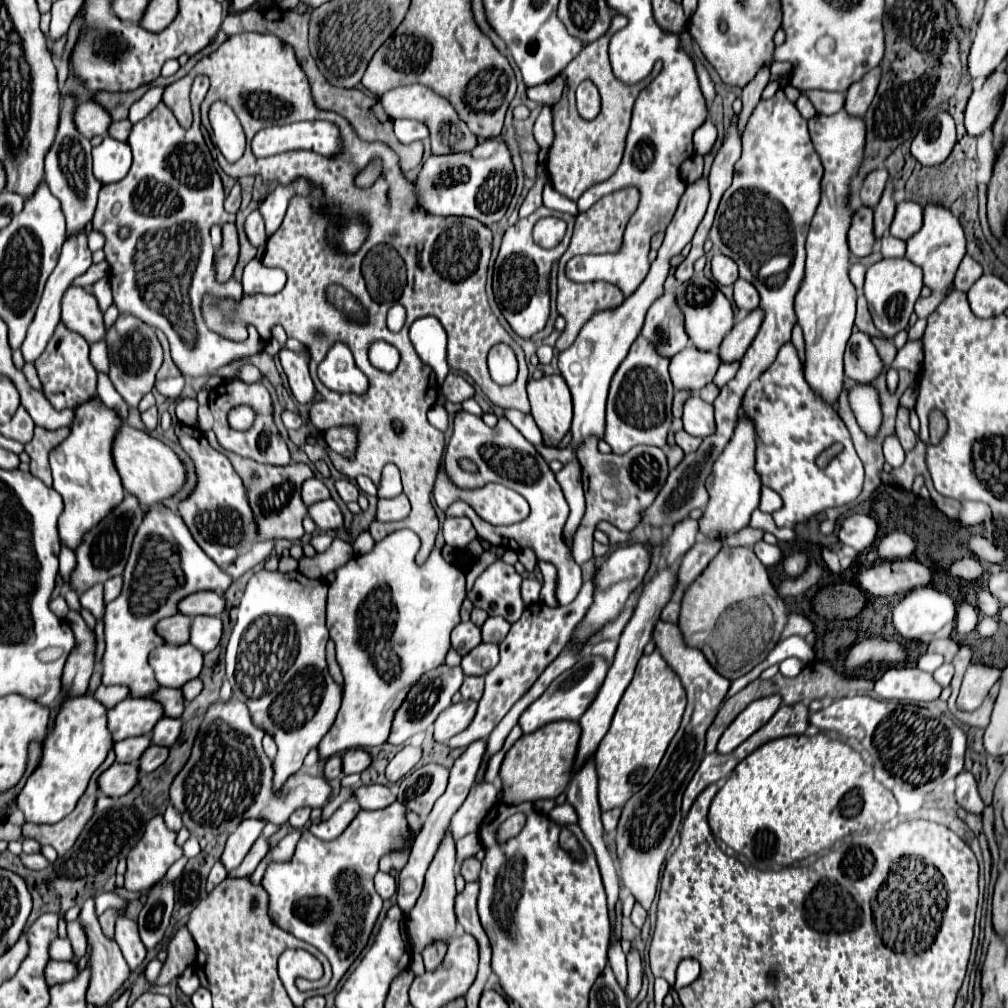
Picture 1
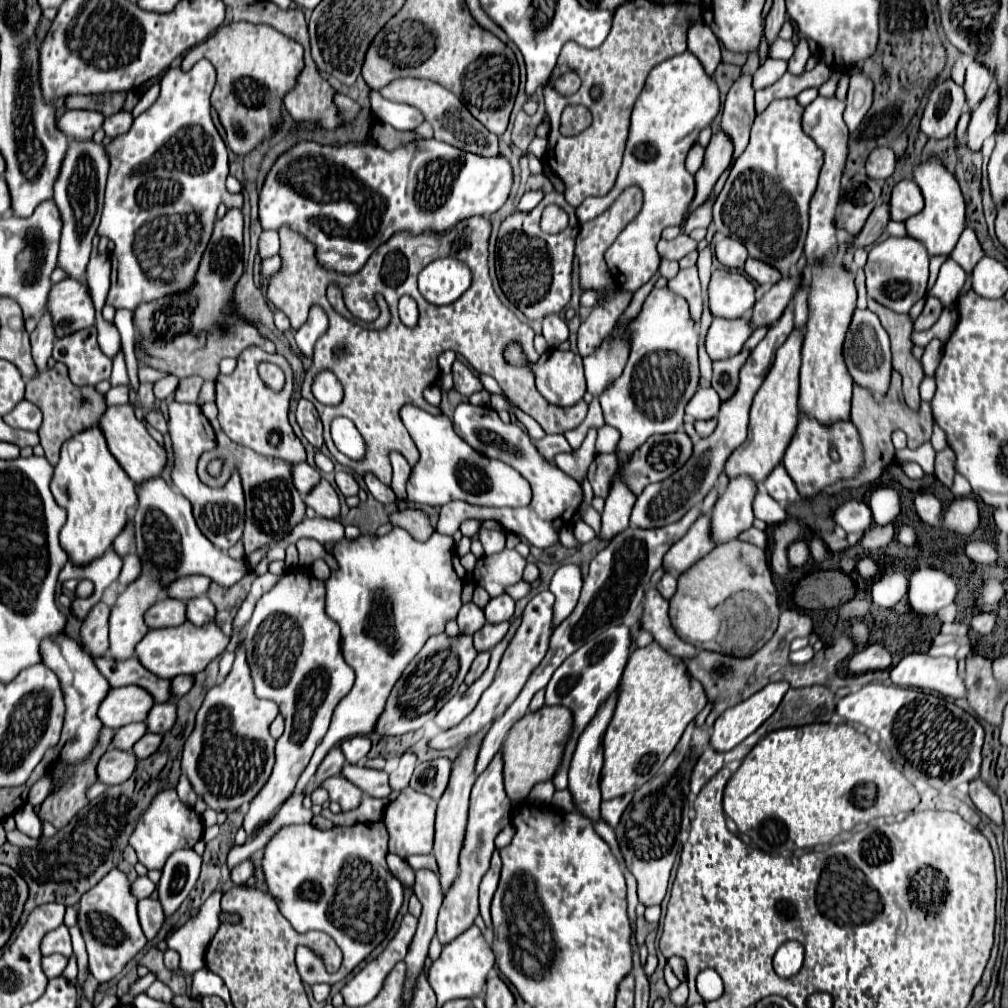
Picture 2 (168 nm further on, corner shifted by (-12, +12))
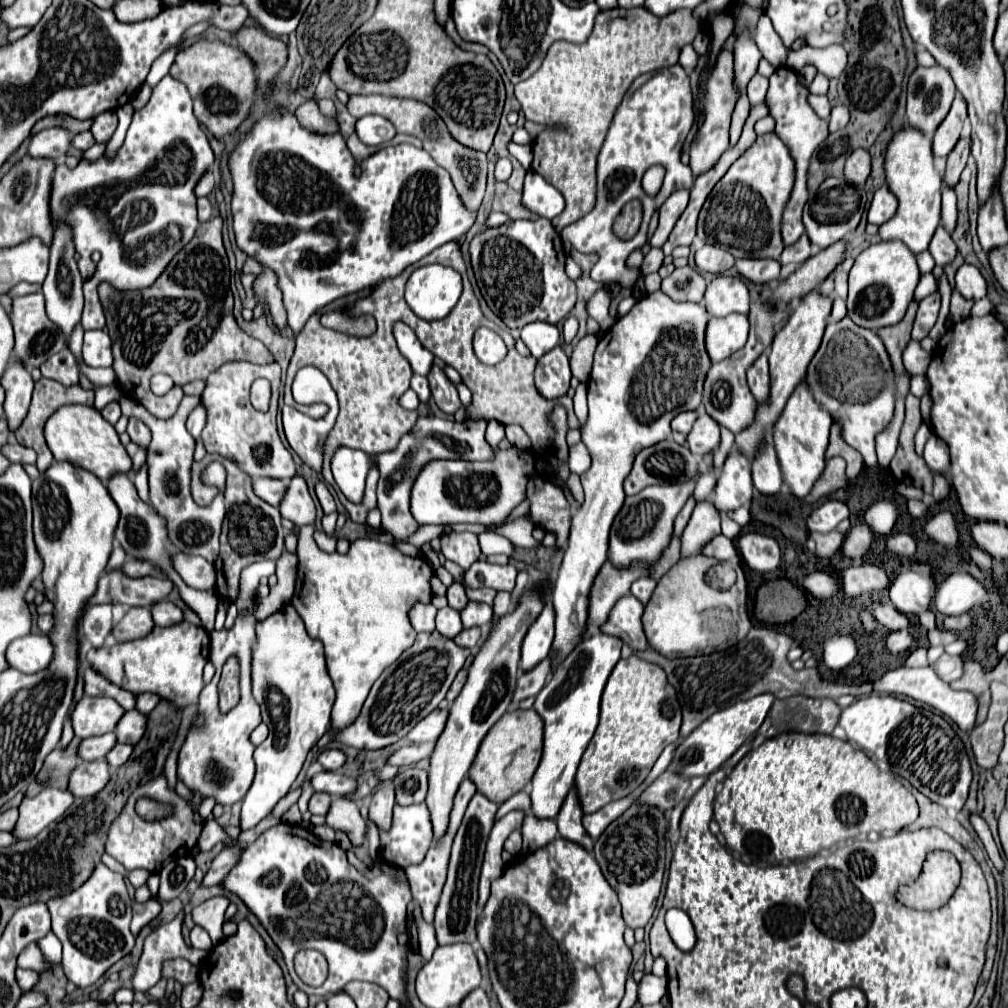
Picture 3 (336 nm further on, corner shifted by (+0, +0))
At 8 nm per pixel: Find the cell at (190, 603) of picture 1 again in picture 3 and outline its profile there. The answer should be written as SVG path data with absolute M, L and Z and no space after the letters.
M108 569L98 581L98 591L90 603L124 603L130 607L150 607L168 597L172 591L168 579L140 577L132 579L122 569Z

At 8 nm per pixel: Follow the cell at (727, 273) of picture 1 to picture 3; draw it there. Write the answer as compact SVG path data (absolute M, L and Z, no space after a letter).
M704 245L702 249L698 249L694 253L694 261L700 271L708 271L714 275L722 275L734 265L734 257L716 245Z

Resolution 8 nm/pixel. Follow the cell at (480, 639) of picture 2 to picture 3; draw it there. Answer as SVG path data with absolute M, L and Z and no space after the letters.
M470 627L470 629L462 629L456 637L454 637L454 643L460 645L460 647L468 647L472 649L478 641L480 641L480 627Z

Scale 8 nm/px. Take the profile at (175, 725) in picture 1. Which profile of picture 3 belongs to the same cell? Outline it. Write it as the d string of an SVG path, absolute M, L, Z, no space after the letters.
M136 709L126 711L116 725L116 739L118 743L138 743L142 739L142 731L146 731L146 715L138 713Z

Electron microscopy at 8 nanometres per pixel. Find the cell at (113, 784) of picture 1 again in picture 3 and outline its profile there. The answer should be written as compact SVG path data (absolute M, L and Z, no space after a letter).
M80 761L70 773L68 789L74 797L90 797L104 787L106 779L110 779L106 761Z

